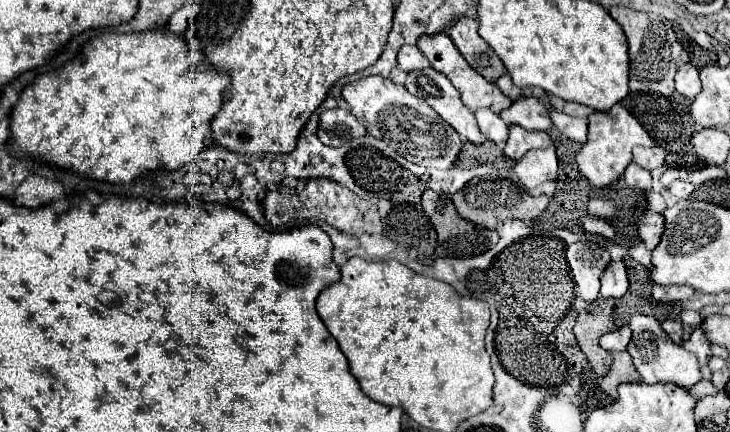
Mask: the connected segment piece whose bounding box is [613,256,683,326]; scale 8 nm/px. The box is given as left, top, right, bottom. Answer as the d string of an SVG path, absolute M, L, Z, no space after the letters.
M625 256L623 262L627 264L627 272L629 272L629 292L617 300L615 310L613 310L613 320L615 326L625 326L629 322L629 318L635 312L643 312L643 314L651 314L657 320L665 320L665 318L679 318L681 314L681 304L659 304L651 298L649 292L649 270L645 266L641 266L639 262L635 262L633 258Z

